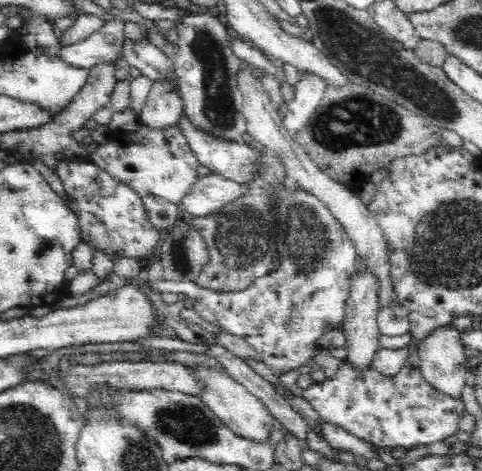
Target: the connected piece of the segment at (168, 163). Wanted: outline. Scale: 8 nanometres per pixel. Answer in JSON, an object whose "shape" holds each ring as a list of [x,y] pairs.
{"shape":[[[176,123],[176,126],[153,128],[140,124],[138,132],[131,134],[132,142],[128,140],[126,144],[112,140],[108,144],[94,145],[88,160],[107,172],[116,182],[131,188],[141,198],[152,194],[174,205],[181,203],[198,177],[196,168],[199,165],[181,126]]]}

